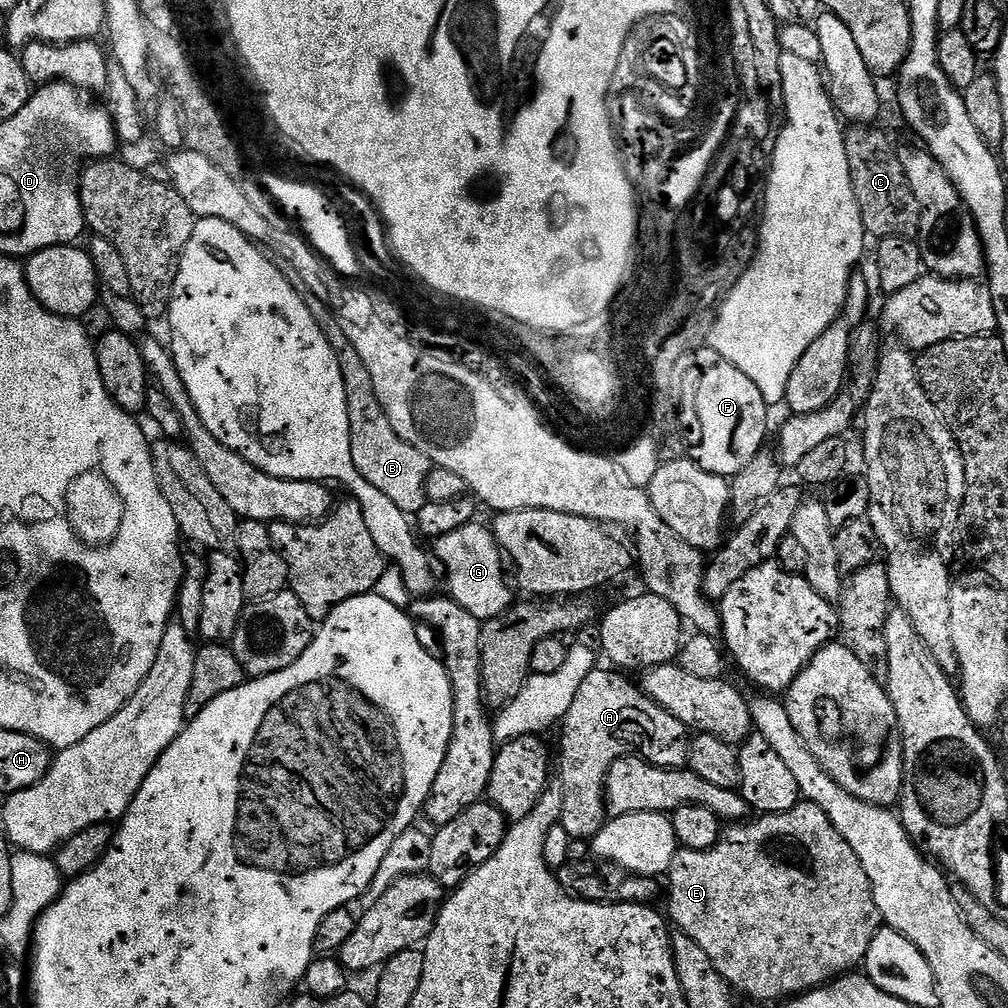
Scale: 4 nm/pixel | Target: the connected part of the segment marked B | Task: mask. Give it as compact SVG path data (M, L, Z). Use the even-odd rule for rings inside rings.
M309 295L307 301L310 314L314 314L314 322L318 322L322 334L326 334L342 370L342 382L346 386L346 410L350 418L348 455L351 467L362 474L375 489L386 494L400 510L415 514L428 503L426 486L434 467L430 458L394 434L394 426L390 426L390 418L386 418L374 394L374 382L370 382L370 370L366 370L366 362L358 358L358 350L354 350L346 334L342 334L342 326L338 326L332 311L317 296Z

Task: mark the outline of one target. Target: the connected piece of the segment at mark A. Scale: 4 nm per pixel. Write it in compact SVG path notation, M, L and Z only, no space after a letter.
M595 670L587 675L586 680L578 689L578 694L567 710L563 721L564 733L560 736L560 756L558 752L558 786L564 791L562 798L562 814L560 824L566 834L574 840L591 841L598 834L601 821L596 820L598 798L604 794L604 779L608 776L610 766L623 756L640 756L646 762L657 764L660 768L683 768L688 762L688 745L690 730L674 714L662 710L649 696L645 696L639 687L636 688L627 680L627 675L616 670L602 672Z

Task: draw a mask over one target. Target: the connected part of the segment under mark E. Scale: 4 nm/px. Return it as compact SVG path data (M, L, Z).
M807 802L798 803L782 814L760 814L747 822L729 823L721 831L717 843L709 849L685 848L677 851L672 868L666 874L667 880L667 919L679 931L694 938L698 946L702 946L702 951L710 957L710 962L714 962L714 970L718 970L718 974L722 974L737 993L745 992L752 1000L783 1001L785 998L795 998L859 969L870 950L870 942L874 942L882 927L880 911L872 897L870 878L866 878L866 870L862 870L862 862L858 862L858 854L854 854L854 850L850 850L850 842L846 842L846 838L842 838L842 834L834 830L830 818L826 818L826 814L818 810L818 806Z

